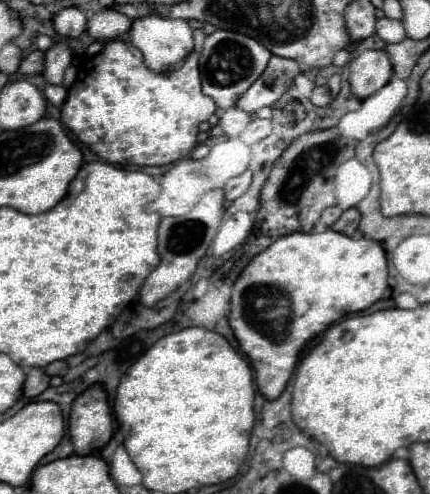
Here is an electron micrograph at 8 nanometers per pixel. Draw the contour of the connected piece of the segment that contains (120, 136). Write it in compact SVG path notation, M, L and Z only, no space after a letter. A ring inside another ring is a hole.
M197 29L193 53L179 69L167 73L155 73L147 69L143 65L143 53L133 43L117 39L109 41L105 49L95 55L91 71L81 81L75 81L69 89L69 95L61 107L61 123L73 131L78 142L85 143L101 160L115 165L169 165L187 157L197 145L199 125L207 121L217 109L215 101L201 91L197 59L203 47L203 39L205 33Z

